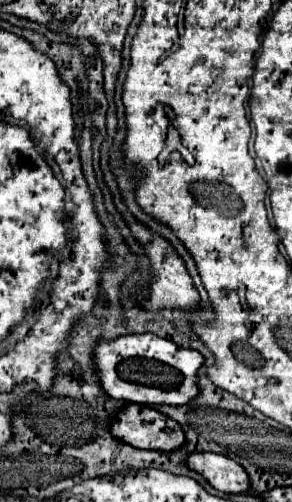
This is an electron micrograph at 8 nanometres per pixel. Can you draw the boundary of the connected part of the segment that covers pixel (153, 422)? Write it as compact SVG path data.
M126 404L112 422L112 436L136 448L174 452L186 444L182 426L150 406Z

